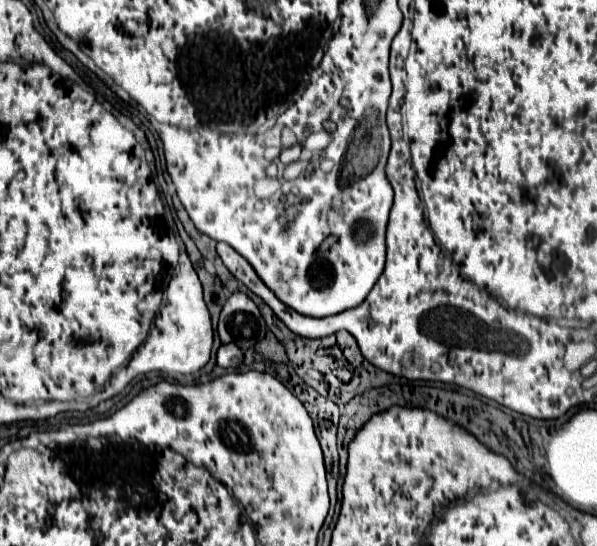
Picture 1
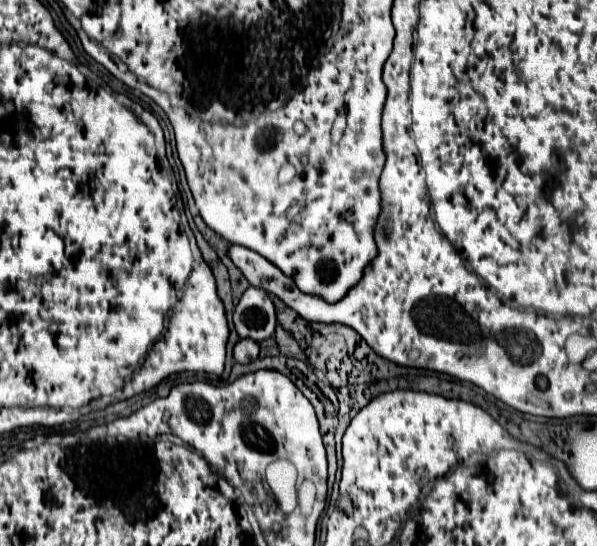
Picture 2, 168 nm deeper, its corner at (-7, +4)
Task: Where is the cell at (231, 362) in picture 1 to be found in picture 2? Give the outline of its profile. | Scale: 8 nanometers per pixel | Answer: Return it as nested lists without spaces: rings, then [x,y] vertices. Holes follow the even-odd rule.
[[[240,340],[236,346],[234,346],[234,358],[236,362],[240,364],[250,364],[258,358],[258,352],[260,352],[260,344],[254,342],[254,340]]]

